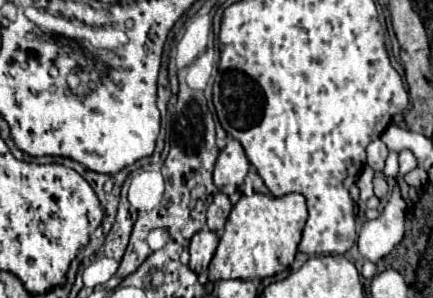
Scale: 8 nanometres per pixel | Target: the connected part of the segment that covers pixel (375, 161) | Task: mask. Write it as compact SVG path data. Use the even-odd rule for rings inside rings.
M375 140L367 146L367 164L373 170L383 170L387 160L387 146L381 140Z

